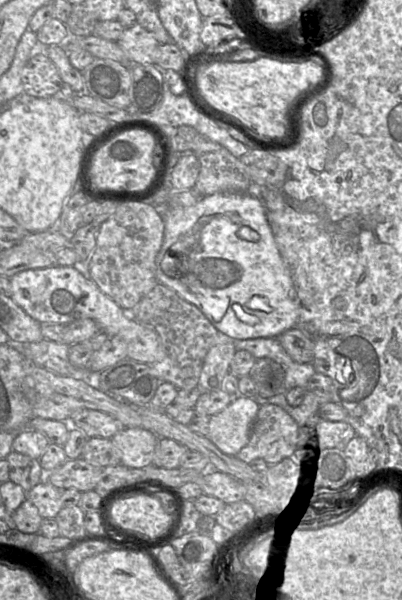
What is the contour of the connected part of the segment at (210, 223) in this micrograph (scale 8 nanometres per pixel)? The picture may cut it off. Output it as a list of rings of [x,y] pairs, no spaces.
[[[215,193],[186,208],[160,209],[165,221],[162,246],[155,259],[155,276],[183,300],[198,307],[215,328],[233,339],[278,336],[295,326],[299,315],[297,296],[289,267],[284,262],[258,195]]]

